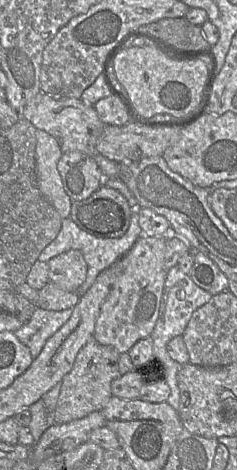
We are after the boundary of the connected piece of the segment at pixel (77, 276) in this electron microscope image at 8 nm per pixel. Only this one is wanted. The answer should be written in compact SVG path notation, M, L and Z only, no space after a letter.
M69 250L59 254L47 263L49 281L62 290L77 292L86 280L87 263L79 250Z

